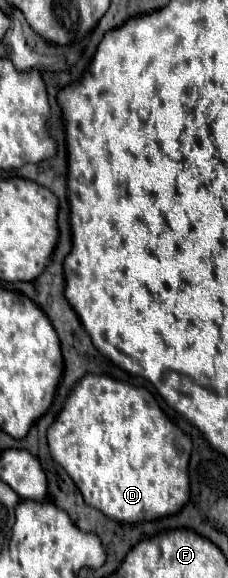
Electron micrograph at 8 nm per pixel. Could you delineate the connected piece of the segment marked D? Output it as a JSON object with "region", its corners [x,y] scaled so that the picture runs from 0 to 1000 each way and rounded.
{"region":[[[382,647],[311,675],[268,716],[250,720],[250,727],[224,734],[224,740],[206,747],[206,765],[215,765],[215,779],[224,779],[232,796],[320,827],[320,834],[338,837],[346,851],[373,862],[373,869],[390,875],[443,882],[461,893],[513,900],[513,903],[592,907],[592,903],[627,903],[627,900],[689,900],[689,896],[715,896],[715,893],[750,893],[750,889],[776,889],[803,879],[803,872],[829,865],[820,803],[829,803],[829,789],[838,789],[838,761],[768,737],[759,728],[706,713],[680,685],[636,671],[601,671],[601,668],[557,664],[557,661],[531,661],[531,657],[504,657],[504,654],[478,654],[478,651],[443,651],[443,647]]]}

